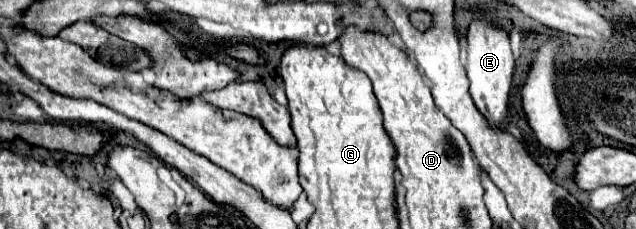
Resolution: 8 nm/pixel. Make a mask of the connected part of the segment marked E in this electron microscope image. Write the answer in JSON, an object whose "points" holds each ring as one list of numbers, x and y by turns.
{"points":[[474,19,468,27,468,81,470,95,474,99,476,109,484,115,486,123,496,129,504,129,508,125,508,97,512,89,512,73,514,59,510,49,510,39,506,31,494,27,492,23,484,23,484,19]]}

